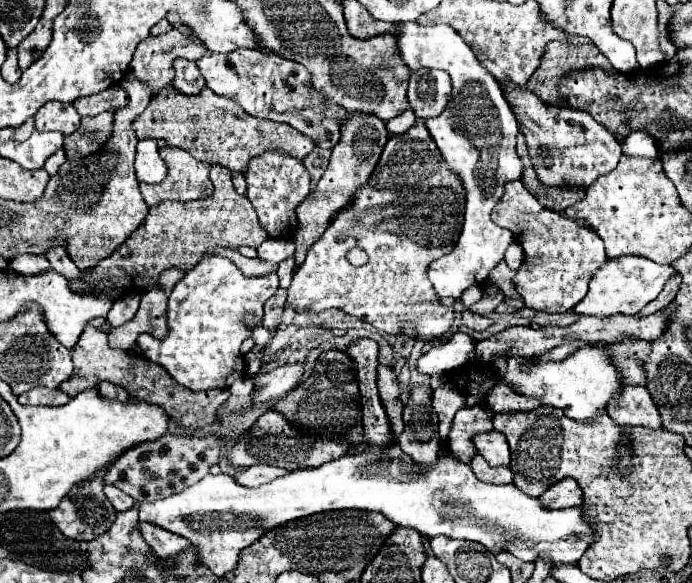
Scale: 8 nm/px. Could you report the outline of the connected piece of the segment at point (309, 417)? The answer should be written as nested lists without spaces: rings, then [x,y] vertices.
[[[323,351],[307,381],[299,383],[281,401],[277,401],[273,405],[273,411],[281,413],[299,433],[311,435],[313,439],[349,441],[351,449],[355,449],[363,441],[361,399],[357,379],[353,377],[353,363],[343,351]]]

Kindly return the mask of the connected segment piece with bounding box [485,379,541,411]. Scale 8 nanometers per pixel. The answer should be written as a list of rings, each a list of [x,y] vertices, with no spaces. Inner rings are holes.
[[[497,381],[485,395],[485,401],[493,411],[511,411],[511,409],[535,409],[539,407],[539,397],[527,397],[511,389],[505,381]]]

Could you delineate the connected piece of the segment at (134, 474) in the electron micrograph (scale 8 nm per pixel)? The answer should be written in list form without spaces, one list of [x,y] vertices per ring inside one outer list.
[[[221,433],[209,435],[163,435],[157,441],[145,441],[125,451],[109,469],[107,481],[117,485],[121,491],[131,495],[135,501],[157,501],[185,487],[197,483],[209,473],[209,467],[219,461],[219,437]]]

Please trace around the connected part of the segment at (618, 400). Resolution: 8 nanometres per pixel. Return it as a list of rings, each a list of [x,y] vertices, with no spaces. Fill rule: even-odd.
[[[623,387],[619,395],[609,401],[607,415],[623,429],[623,433],[629,433],[629,429],[639,425],[649,429],[663,427],[659,409],[655,407],[647,387]]]

